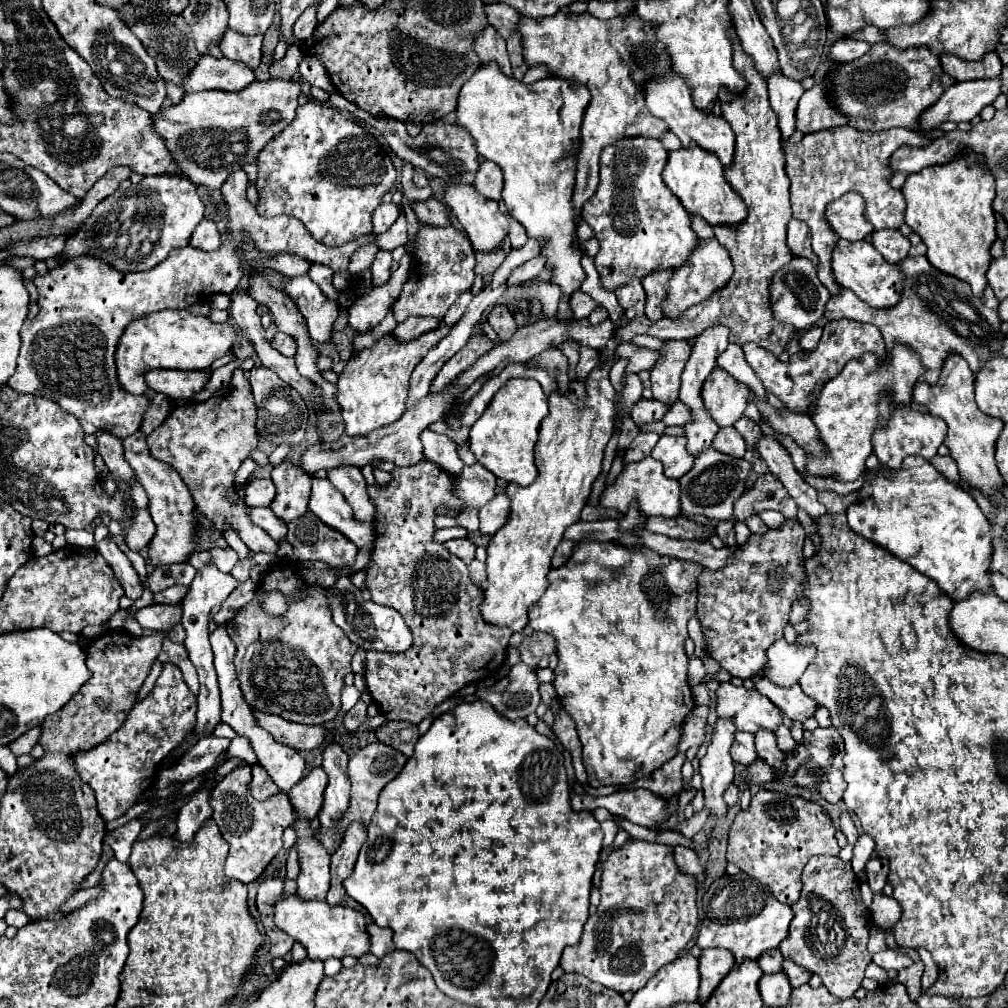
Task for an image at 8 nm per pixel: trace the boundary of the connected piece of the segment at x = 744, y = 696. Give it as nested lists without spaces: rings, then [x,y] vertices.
[[[721,682],[717,688],[717,718],[729,718],[741,732],[757,732],[759,728],[775,730],[781,724],[781,710],[761,696],[757,690]]]

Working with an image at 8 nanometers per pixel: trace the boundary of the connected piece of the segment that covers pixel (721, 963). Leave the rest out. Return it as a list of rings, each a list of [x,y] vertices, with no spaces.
[[[723,948],[703,950],[703,954],[699,956],[699,974],[701,974],[699,1002],[701,1004],[705,1004],[711,998],[713,990],[731,972],[731,968],[733,968],[733,956],[729,950]]]

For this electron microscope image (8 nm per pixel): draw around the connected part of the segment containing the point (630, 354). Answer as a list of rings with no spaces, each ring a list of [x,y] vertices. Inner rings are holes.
[[[623,342],[619,348],[617,348],[617,354],[621,356],[621,358],[627,358],[629,360],[629,364],[627,364],[627,368],[625,368],[625,372],[627,374],[631,374],[631,372],[641,372],[641,370],[651,370],[653,366],[655,366],[655,362],[657,362],[657,350],[649,350],[649,348],[639,348],[639,346],[635,346],[635,344],[631,344],[631,342]]]

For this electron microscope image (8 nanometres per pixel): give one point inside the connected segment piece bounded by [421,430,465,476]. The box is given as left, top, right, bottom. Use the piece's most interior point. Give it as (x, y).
(438, 448)

